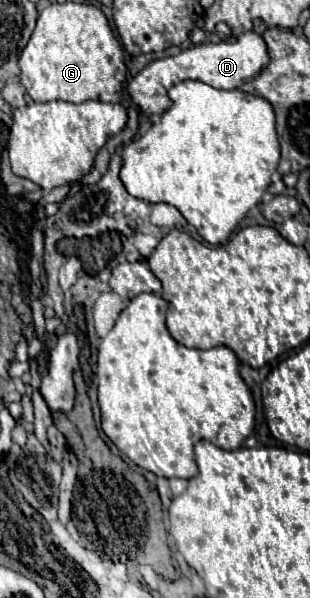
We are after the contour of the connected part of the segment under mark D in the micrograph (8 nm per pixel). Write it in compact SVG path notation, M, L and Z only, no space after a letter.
M248 31L242 33L234 43L226 43L226 41L200 43L182 51L176 57L164 57L152 61L128 83L128 93L144 115L162 115L170 107L168 89L180 81L198 79L216 89L240 89L246 81L256 77L268 63L270 57L268 57L266 41L262 41L260 33Z

